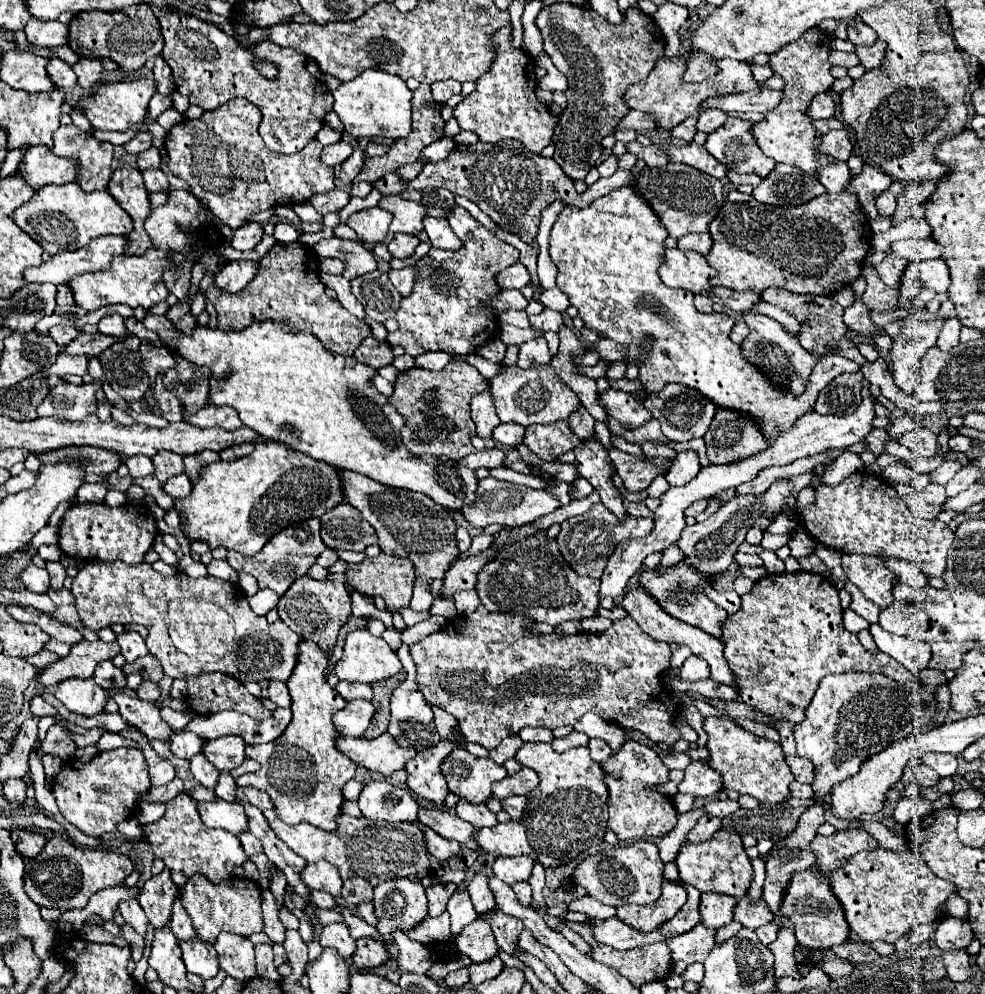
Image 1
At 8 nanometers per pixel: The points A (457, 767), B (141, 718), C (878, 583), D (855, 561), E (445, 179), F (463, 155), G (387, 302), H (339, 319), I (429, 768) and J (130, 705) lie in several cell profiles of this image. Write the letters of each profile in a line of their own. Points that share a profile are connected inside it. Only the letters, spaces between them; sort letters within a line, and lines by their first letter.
A
B J
C D
E F
G
H
I

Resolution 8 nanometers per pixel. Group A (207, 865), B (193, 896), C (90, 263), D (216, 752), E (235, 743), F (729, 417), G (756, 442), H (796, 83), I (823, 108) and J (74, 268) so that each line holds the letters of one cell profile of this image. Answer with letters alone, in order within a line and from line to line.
A
B
C J
D E
F G
H
I

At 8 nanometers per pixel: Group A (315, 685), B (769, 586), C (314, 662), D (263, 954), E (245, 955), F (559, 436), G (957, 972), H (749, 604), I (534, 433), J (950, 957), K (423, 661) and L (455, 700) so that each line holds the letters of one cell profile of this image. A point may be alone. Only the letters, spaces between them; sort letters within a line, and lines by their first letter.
A C
B H
D
E
F I
G J
K L

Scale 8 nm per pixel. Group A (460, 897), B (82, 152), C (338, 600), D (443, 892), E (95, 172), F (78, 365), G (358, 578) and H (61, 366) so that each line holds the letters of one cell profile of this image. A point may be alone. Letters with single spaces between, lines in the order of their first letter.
A
B E
C
D
F H
G

